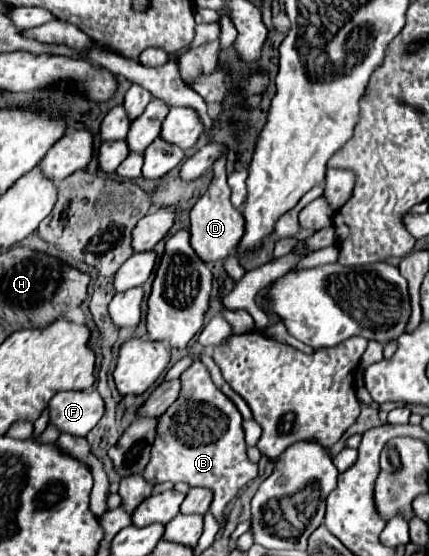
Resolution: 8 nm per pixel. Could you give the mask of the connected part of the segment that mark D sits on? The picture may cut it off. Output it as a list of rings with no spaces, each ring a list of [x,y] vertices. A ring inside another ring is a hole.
[[[226,152],[218,156],[212,166],[214,178],[206,194],[194,204],[190,212],[190,244],[202,262],[216,262],[224,260],[240,242],[244,234],[244,218],[238,208],[230,202],[230,188],[226,184]]]

